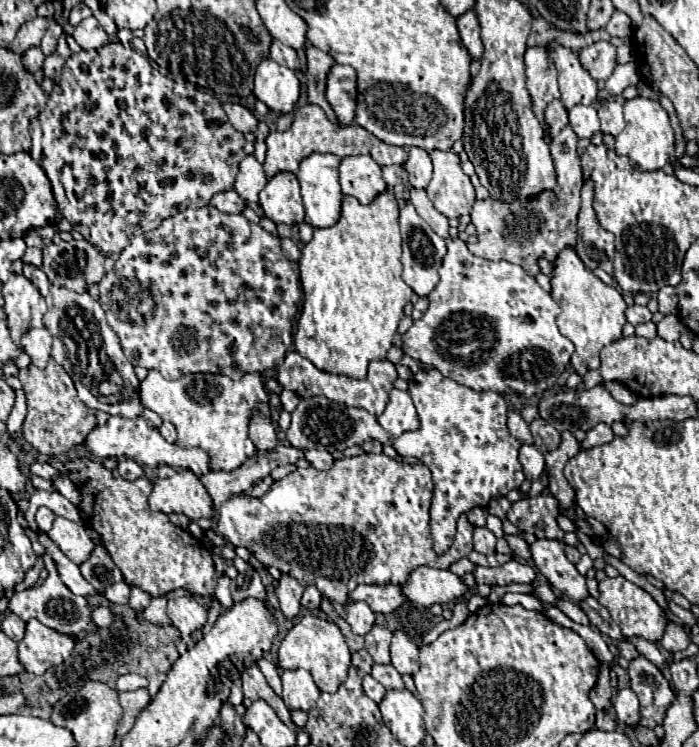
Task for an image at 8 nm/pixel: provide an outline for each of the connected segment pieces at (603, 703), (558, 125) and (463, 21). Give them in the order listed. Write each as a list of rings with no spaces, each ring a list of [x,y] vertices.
[[[606,664],[600,666],[600,678],[598,678],[598,684],[596,688],[592,690],[590,694],[590,700],[592,704],[598,708],[598,710],[606,710],[610,706],[610,698],[612,698],[612,692],[610,692],[610,678],[608,678],[608,672],[610,668]]]
[[[560,100],[550,102],[550,106],[548,106],[546,112],[544,112],[544,122],[546,122],[546,126],[548,126],[548,136],[550,136],[550,140],[556,138],[562,128],[568,126],[568,114],[566,114],[566,108],[564,108],[564,104],[562,104]]]
[[[466,10],[464,14],[458,16],[458,32],[460,38],[464,42],[464,46],[468,48],[472,58],[480,58],[482,56],[482,42],[480,42],[480,24],[478,18],[474,14],[474,10]]]

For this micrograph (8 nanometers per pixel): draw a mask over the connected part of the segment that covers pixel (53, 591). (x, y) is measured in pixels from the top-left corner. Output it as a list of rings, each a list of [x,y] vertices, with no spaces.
[[[46,552],[43,555],[43,561],[45,568],[48,570],[46,582],[14,594],[14,596],[10,598],[10,602],[8,602],[8,610],[14,612],[14,614],[18,614],[24,622],[36,618],[36,620],[40,620],[42,624],[46,624],[48,628],[58,630],[58,632],[62,632],[62,634],[72,634],[72,636],[76,636],[76,634],[80,634],[80,632],[96,630],[96,626],[90,622],[92,606],[88,604],[88,600],[82,598],[82,596],[72,594],[72,592],[64,586],[64,582],[60,580],[60,576],[58,576],[58,572],[56,572],[56,566],[54,566],[52,558]]]

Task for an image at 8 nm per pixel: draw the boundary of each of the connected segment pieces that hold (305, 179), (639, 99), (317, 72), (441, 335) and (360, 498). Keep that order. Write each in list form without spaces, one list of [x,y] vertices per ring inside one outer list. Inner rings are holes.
[[[310,154],[300,162],[300,170],[296,172],[296,178],[302,188],[304,208],[306,208],[306,222],[314,228],[328,228],[334,226],[340,218],[340,204],[342,204],[342,192],[338,182],[338,164],[340,158],[334,154]]]
[[[636,96],[624,104],[626,128],[616,136],[616,152],[630,158],[634,168],[640,170],[658,170],[666,162],[670,162],[674,154],[674,130],[670,126],[670,118],[660,102],[644,96]]]
[[[308,46],[308,48],[306,48],[306,86],[308,86],[308,102],[320,106],[320,108],[326,112],[326,116],[328,116],[334,124],[342,126],[340,120],[336,118],[334,110],[332,110],[330,104],[326,102],[326,96],[324,96],[324,90],[326,90],[326,74],[328,74],[328,70],[332,68],[332,64],[334,64],[334,58],[332,58],[330,54],[326,54],[326,52],[322,52],[322,50],[314,46]]]
[[[410,190],[410,202],[418,210],[420,218],[442,236],[448,244],[448,254],[440,266],[440,282],[428,294],[430,306],[420,320],[412,324],[412,328],[402,336],[404,354],[414,360],[440,370],[446,378],[452,378],[458,384],[464,384],[472,390],[492,390],[498,394],[522,394],[532,398],[552,388],[558,376],[566,370],[570,356],[574,352],[574,344],[558,332],[556,316],[560,314],[560,306],[552,300],[550,292],[542,290],[540,284],[522,270],[522,266],[510,264],[506,260],[490,262],[486,258],[474,256],[466,244],[448,238],[448,218],[442,216],[432,202],[428,200],[424,190]]]
[[[360,454],[360,456],[354,456],[354,458],[342,458],[338,462],[334,462],[334,466],[330,470],[314,470],[314,468],[296,468],[294,472],[290,472],[286,478],[282,480],[276,480],[270,490],[262,496],[262,498],[250,498],[246,496],[246,536],[242,536],[242,496],[232,496],[230,500],[222,502],[220,510],[218,510],[218,532],[234,546],[244,546],[252,552],[252,556],[262,562],[264,566],[276,566],[280,572],[288,572],[292,574],[300,584],[304,586],[318,586],[318,590],[334,600],[334,602],[340,602],[340,604],[346,604],[348,602],[348,594],[358,586],[358,584],[404,584],[410,576],[410,572],[418,566],[430,566],[430,568],[442,568],[446,570],[452,562],[468,556],[468,552],[472,550],[472,530],[474,526],[468,522],[466,514],[462,514],[457,520],[457,532],[450,550],[442,556],[436,556],[434,550],[432,550],[432,542],[430,542],[430,536],[428,536],[428,522],[430,522],[430,500],[432,500],[432,474],[430,470],[424,466],[424,464],[400,464],[384,454],[378,454],[378,456],[370,456],[370,454]]]

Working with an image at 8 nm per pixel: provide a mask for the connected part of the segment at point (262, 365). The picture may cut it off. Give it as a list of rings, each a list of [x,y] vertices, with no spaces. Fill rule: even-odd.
[[[204,206],[198,210],[184,210],[172,218],[166,218],[156,230],[146,232],[142,236],[134,236],[130,246],[122,250],[120,258],[116,260],[116,266],[112,272],[108,272],[100,286],[100,306],[106,312],[106,320],[110,324],[110,328],[118,334],[120,342],[122,342],[122,350],[126,354],[126,358],[134,364],[134,366],[144,366],[148,370],[160,370],[164,378],[180,378],[182,374],[226,374],[230,380],[238,380],[242,378],[242,374],[250,374],[250,372],[270,372],[274,370],[286,356],[286,352],[292,348],[292,324],[294,324],[294,316],[298,312],[298,302],[300,302],[300,278],[298,274],[292,270],[290,262],[284,258],[282,250],[280,250],[280,238],[266,232],[260,224],[252,224],[248,222],[242,214],[222,214],[220,210],[214,210],[212,206]],[[142,288],[150,292],[152,296],[152,306],[150,310],[146,310],[142,314],[144,324],[140,326],[140,302],[142,302]]]

